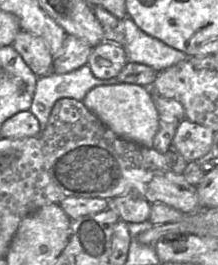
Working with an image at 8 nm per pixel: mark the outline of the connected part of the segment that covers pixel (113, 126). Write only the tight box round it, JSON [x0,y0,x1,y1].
[82,84,159,148]

